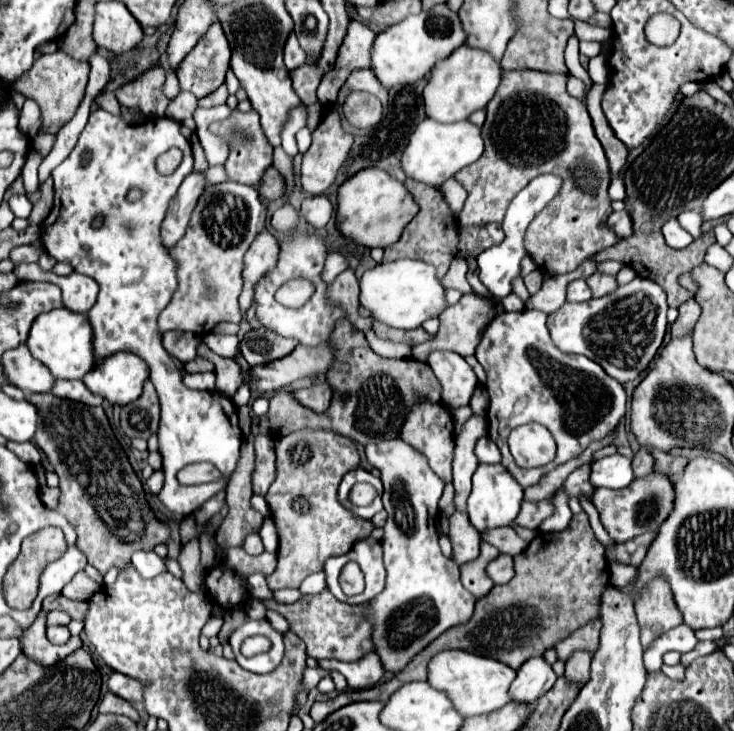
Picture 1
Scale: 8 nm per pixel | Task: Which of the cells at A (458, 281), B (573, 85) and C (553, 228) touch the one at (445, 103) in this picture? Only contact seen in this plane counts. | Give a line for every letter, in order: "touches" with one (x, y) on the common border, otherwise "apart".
A: apart
B: apart
C: touches (495, 91)

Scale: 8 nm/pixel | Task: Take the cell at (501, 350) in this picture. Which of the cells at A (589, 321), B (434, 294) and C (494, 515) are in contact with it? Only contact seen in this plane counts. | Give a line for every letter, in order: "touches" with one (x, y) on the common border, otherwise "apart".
A: touches (579, 354)
B: apart
C: touches (512, 475)

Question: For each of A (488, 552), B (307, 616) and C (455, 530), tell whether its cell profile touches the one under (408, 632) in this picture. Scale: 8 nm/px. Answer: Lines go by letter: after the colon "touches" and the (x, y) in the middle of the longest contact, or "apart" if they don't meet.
A: touches (464, 586)
B: touches (371, 626)
C: touches (456, 563)

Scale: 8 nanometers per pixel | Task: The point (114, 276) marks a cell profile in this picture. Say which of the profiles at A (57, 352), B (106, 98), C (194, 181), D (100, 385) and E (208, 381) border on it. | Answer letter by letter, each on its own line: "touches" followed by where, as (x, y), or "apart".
A: touches (93, 336)
B: touches (107, 111)
C: touches (166, 212)
D: touches (134, 355)
E: touches (194, 388)

